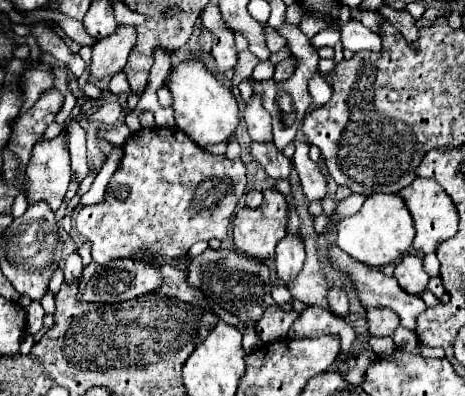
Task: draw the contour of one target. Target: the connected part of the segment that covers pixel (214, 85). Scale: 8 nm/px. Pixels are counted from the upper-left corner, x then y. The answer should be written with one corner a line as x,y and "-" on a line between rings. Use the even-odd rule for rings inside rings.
183,60
175,68
171,68
167,80
167,90
173,96
173,110
175,110
175,124
181,128
195,144
201,148
207,148
211,144
223,142
233,136
237,124
239,124
239,106
229,90
221,80
217,80
215,74
207,70
207,66
201,60

